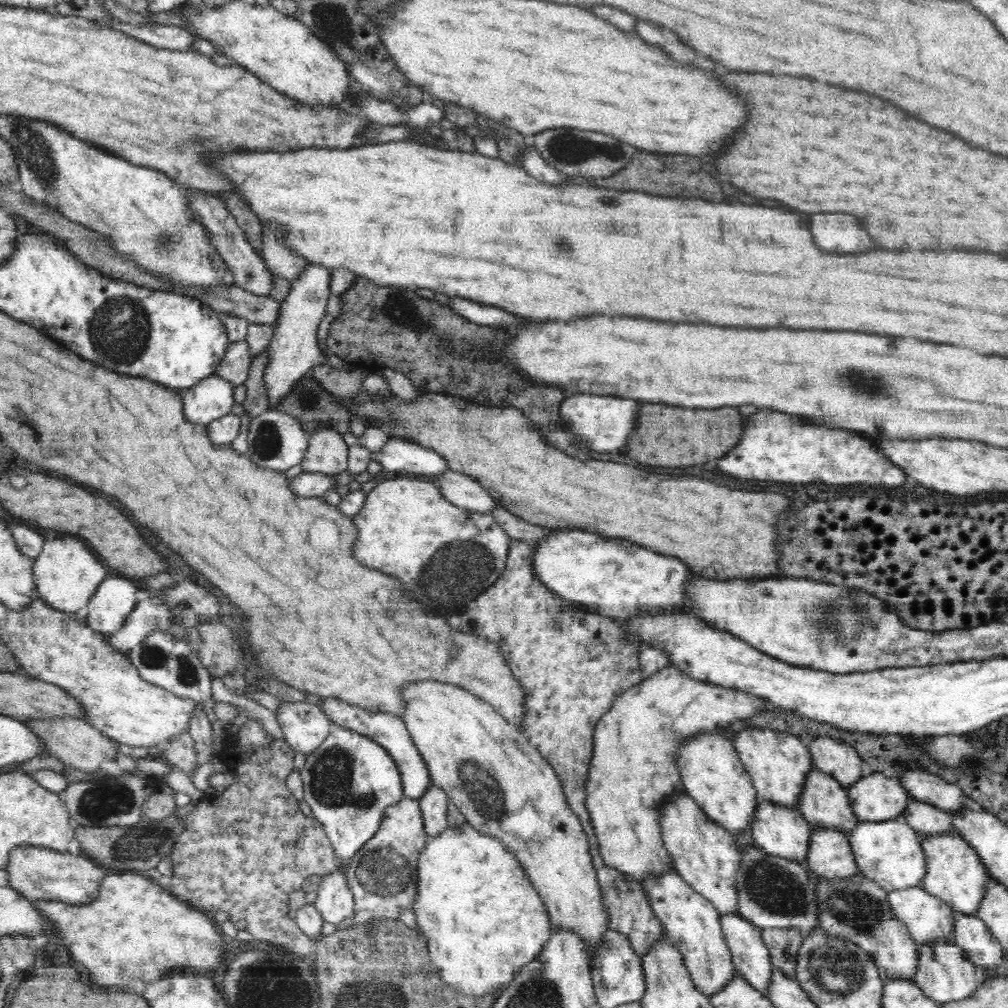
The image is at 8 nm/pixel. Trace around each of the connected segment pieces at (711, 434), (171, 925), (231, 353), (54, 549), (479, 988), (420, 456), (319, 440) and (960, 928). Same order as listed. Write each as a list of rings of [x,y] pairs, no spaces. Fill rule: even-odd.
[[[642,404],[636,428],[628,436],[624,452],[648,466],[696,466],[696,462],[708,462],[708,458],[720,458],[732,450],[740,440],[742,422],[744,418],[736,408],[680,410],[680,406]]]
[[[109,872],[100,884],[100,894],[90,904],[73,905],[65,902],[32,902],[40,914],[54,926],[54,936],[68,948],[74,960],[82,962],[90,972],[92,982],[106,986],[128,985],[131,982],[160,980],[170,968],[192,967],[192,971],[212,975],[224,952],[224,940],[212,915],[180,902],[164,892],[146,875],[135,872]]]
[[[245,340],[229,344],[224,358],[217,366],[216,376],[227,380],[233,386],[244,384],[249,375],[252,356]]]
[[[78,538],[45,540],[42,552],[33,559],[32,570],[38,598],[60,612],[74,613],[80,617],[100,582],[108,576],[104,564]]]
[[[467,822],[458,827],[448,827],[444,832],[440,832],[438,836],[427,838],[426,846],[421,850],[420,858],[417,860],[418,894],[413,902],[413,911],[415,912],[418,930],[415,932],[418,932],[420,937],[423,937],[427,941],[429,960],[438,969],[439,978],[462,994],[482,996],[494,991],[501,991],[520,972],[520,969],[524,965],[532,962],[536,958],[536,955],[540,954],[542,947],[550,938],[551,922],[547,908],[544,906],[539,894],[530,884],[532,882],[522,868],[522,865],[511,852],[506,850],[506,847],[500,840],[496,837],[482,834]]]
[[[398,437],[388,439],[382,450],[373,453],[373,460],[384,470],[395,473],[412,472],[412,474],[436,476],[450,471],[445,460],[436,458],[436,452],[426,450],[419,444],[404,442]]]
[[[319,430],[308,435],[304,458],[299,462],[304,473],[318,472],[333,476],[347,470],[348,445],[335,430]]]
[[[960,912],[953,914],[954,942],[964,949],[964,956],[982,968],[1004,966],[1006,954],[983,920]]]

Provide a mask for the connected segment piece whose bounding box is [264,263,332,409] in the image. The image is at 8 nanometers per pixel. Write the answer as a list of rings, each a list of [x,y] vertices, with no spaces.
[[[308,263],[306,270],[298,276],[298,280],[291,282],[290,293],[281,302],[274,338],[267,348],[269,361],[264,371],[265,393],[272,409],[276,409],[277,405],[288,397],[294,384],[308,375],[313,366],[328,364],[318,347],[317,332],[320,320],[324,318],[329,296],[332,294],[330,280],[332,280],[330,269]]]

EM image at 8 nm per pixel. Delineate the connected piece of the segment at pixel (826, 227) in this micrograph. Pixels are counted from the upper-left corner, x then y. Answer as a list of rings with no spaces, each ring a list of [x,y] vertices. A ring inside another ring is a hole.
[[[814,214],[810,230],[816,246],[826,252],[862,254],[874,244],[852,214]]]

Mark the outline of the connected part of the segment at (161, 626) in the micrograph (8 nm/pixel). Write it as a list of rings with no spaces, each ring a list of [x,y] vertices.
[[[155,593],[146,596],[140,596],[134,610],[126,617],[124,626],[119,628],[115,633],[108,636],[108,641],[118,652],[126,653],[138,645],[150,632],[154,630],[169,630],[172,626],[171,612],[165,604],[163,598]]]

